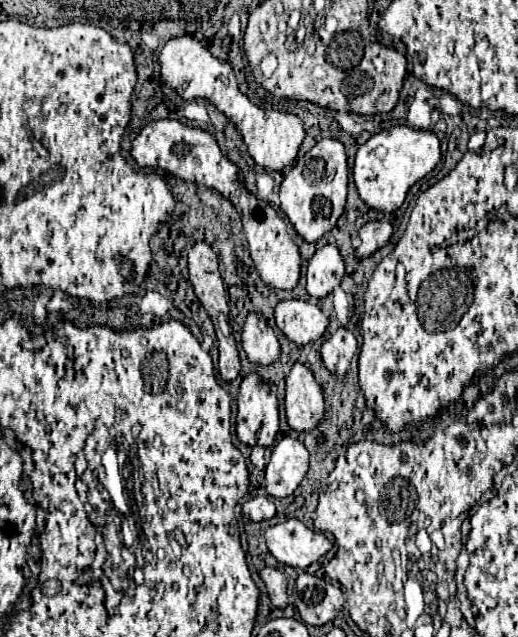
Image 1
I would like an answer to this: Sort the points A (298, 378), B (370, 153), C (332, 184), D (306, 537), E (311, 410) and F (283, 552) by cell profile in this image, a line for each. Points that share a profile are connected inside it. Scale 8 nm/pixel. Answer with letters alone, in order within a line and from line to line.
A E
B
C
D F

